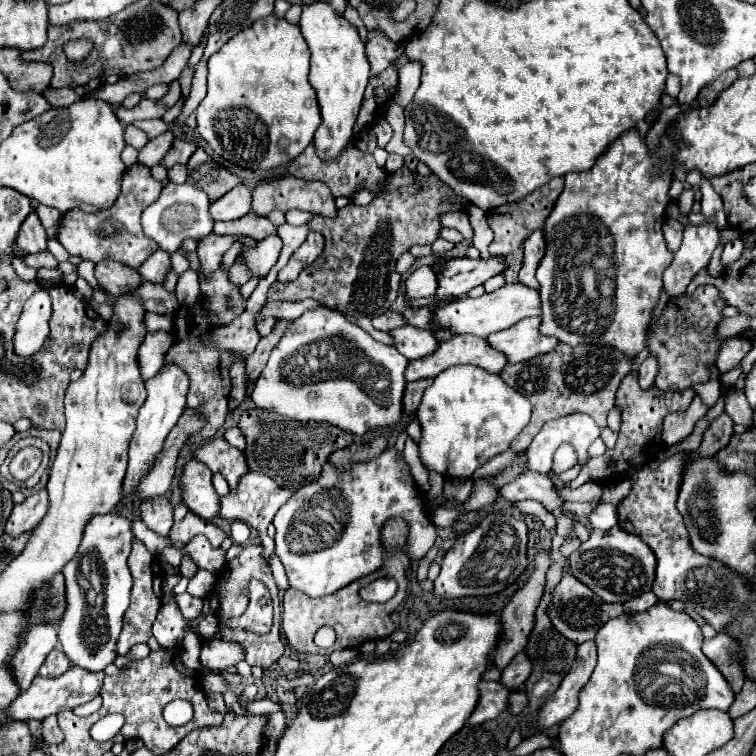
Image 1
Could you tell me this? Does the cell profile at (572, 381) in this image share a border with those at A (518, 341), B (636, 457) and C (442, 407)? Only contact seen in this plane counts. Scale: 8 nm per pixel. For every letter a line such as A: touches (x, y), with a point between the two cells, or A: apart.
A: touches (535, 356)
B: touches (619, 387)
C: touches (525, 398)

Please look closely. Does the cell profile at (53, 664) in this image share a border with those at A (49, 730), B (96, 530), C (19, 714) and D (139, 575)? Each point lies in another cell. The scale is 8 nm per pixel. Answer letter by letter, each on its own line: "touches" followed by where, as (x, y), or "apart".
A: apart
B: touches (66, 655)
C: touches (55, 676)
D: apart

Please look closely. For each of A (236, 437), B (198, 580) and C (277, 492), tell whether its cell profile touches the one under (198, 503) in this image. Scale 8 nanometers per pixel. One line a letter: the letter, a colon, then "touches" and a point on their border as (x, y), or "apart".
A: apart
B: apart
C: touches (220, 506)

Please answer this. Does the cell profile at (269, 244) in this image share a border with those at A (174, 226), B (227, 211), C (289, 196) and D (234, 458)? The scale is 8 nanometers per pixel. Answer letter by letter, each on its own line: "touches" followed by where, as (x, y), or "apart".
A: apart
B: apart
C: apart
D: apart

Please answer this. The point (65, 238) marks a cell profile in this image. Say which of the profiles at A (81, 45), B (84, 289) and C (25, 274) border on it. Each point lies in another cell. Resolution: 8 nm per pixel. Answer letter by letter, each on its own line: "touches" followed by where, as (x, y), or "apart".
A: apart
B: apart
C: apart

